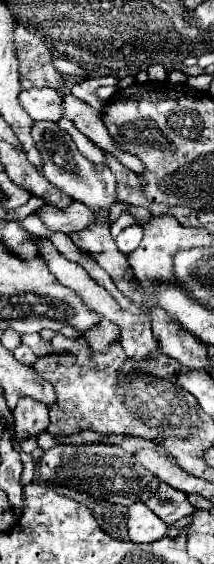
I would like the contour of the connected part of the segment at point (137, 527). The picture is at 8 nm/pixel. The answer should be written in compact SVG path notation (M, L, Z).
M142 502L128 506L128 534L132 542L154 542L166 534L166 524Z

